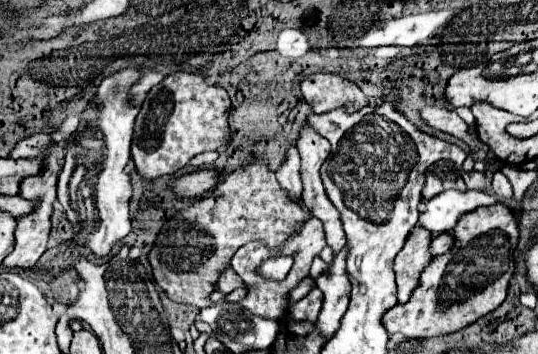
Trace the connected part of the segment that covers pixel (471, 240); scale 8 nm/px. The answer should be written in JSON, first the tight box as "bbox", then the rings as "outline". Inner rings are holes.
{"bbox":[382,204,520,338],"outline":[[[504,204],[484,206],[474,212],[462,214],[458,218],[456,226],[452,228],[452,238],[454,238],[452,248],[446,254],[436,256],[426,266],[426,270],[422,270],[418,288],[412,292],[412,298],[406,304],[396,304],[394,308],[390,308],[384,314],[382,322],[384,322],[386,330],[390,334],[400,332],[406,338],[436,338],[436,336],[454,334],[454,332],[474,324],[482,316],[490,314],[492,310],[496,310],[504,302],[506,292],[508,292],[508,282],[514,274],[514,254],[516,254],[516,246],[518,246],[518,236],[520,236],[520,230],[516,226],[514,214]]]}

